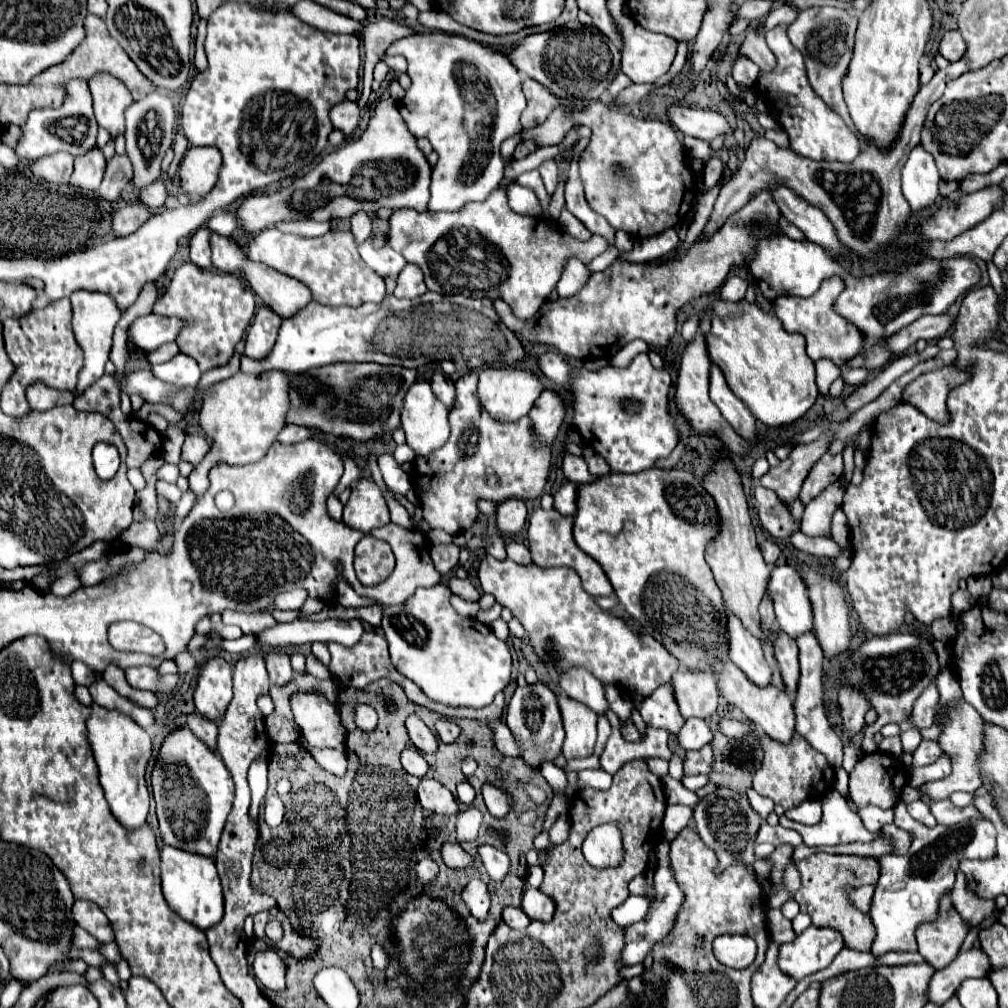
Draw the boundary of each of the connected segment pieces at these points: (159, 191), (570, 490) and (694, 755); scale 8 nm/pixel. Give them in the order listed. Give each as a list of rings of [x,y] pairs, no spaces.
[[[162,180],[156,181],[143,189],[140,198],[142,203],[148,205],[151,209],[162,207],[167,199],[166,188]]]
[[[568,482],[554,494],[554,510],[566,516],[576,514],[576,484]]]
[[[706,744],[700,750],[690,750],[686,752],[684,760],[684,774],[708,774],[712,770],[712,748]]]

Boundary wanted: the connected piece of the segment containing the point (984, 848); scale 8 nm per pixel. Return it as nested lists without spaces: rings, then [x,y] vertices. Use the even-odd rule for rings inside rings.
[[[984,820],[984,822],[960,822],[960,826],[936,826],[930,830],[908,830],[912,834],[912,846],[904,856],[878,856],[878,866],[880,866],[880,878],[876,884],[876,898],[870,910],[870,918],[876,926],[876,940],[872,946],[872,954],[874,956],[882,956],[890,950],[908,950],[914,952],[916,950],[916,940],[914,940],[914,928],[916,924],[924,922],[924,918],[928,918],[932,912],[938,910],[940,898],[952,890],[954,886],[954,878],[956,878],[956,870],[958,864],[962,860],[962,856],[982,856],[982,858],[990,858],[992,854],[996,854],[996,830],[992,826],[992,822]]]

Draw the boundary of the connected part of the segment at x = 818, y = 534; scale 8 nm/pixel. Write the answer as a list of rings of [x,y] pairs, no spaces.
[[[840,482],[830,484],[820,492],[802,514],[802,532],[810,538],[830,538],[830,520],[836,508],[840,508],[844,488]]]

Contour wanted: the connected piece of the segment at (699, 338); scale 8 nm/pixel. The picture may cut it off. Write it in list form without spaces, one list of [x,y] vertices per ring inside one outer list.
[[[708,314],[702,316],[704,318],[704,326],[700,326],[698,334],[696,334],[696,340],[692,344],[688,344],[684,356],[682,356],[682,362],[680,362],[680,372],[678,372],[678,388],[676,388],[676,396],[674,396],[674,402],[678,406],[678,410],[690,420],[690,424],[700,430],[700,432],[708,432],[712,436],[720,436],[720,440],[724,440],[728,444],[728,448],[732,450],[734,456],[740,456],[740,458],[746,458],[750,454],[750,446],[748,442],[744,442],[744,438],[736,436],[736,432],[728,426],[728,422],[724,422],[720,410],[716,408],[716,404],[710,400],[708,396],[708,386],[710,386],[710,380],[708,380],[708,368],[710,368],[710,362],[708,362],[708,352],[704,350],[704,330],[708,330]]]

